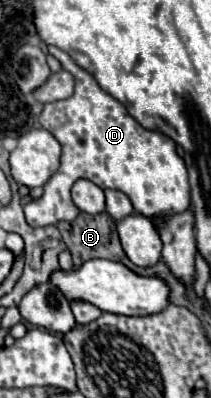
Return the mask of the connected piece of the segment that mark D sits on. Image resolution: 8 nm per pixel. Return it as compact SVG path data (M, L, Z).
M49 46L49 54L53 54L63 70L75 78L75 92L65 100L45 104L39 116L39 124L63 146L63 154L59 170L43 186L43 196L23 206L27 224L39 228L74 220L79 210L72 202L71 186L79 178L87 178L103 190L113 188L125 192L133 202L133 208L147 218L189 208L187 168L177 154L175 142L167 134L145 130L133 116L129 116L127 108L103 92L93 76L79 68L67 52Z

